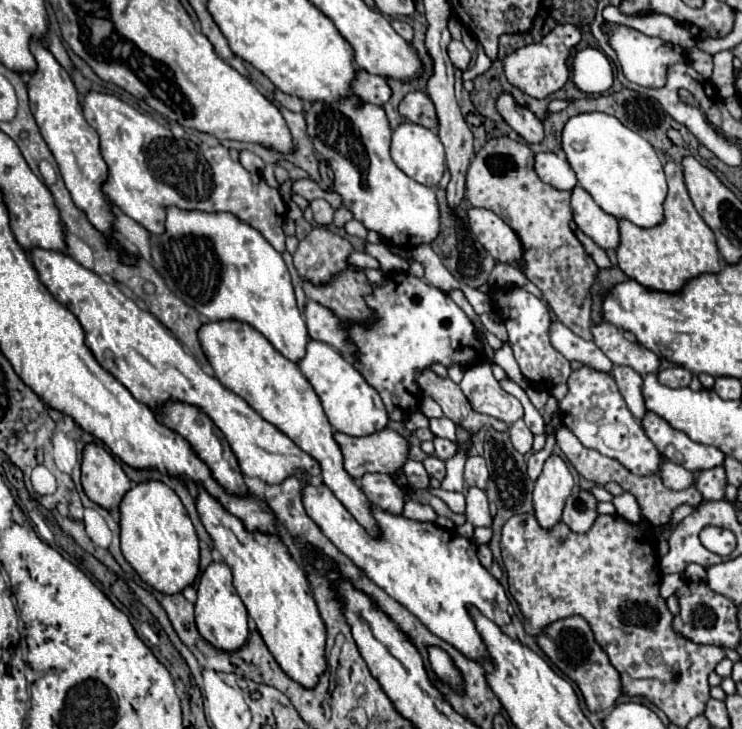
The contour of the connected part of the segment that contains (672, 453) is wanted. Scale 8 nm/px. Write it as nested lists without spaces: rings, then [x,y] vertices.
[[[646,412],[642,426],[646,436],[654,442],[654,446],[666,460],[672,460],[674,464],[680,464],[694,474],[724,464],[726,456],[722,450],[690,440],[684,432],[674,430],[666,420],[656,416],[654,412]]]

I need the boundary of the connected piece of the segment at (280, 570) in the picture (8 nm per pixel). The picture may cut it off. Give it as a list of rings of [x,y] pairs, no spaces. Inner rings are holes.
[[[198,490],[196,508],[204,528],[214,540],[216,550],[230,566],[234,574],[234,588],[242,598],[250,618],[256,622],[256,628],[268,650],[294,682],[304,688],[316,688],[320,674],[324,674],[328,668],[324,656],[326,626],[320,618],[304,570],[294,562],[278,536],[248,532],[244,524],[236,516],[228,514],[208,492]]]

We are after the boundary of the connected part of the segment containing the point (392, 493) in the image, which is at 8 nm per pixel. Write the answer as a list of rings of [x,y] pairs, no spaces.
[[[390,474],[362,476],[362,490],[374,506],[378,506],[390,514],[402,514],[406,490],[398,488]]]

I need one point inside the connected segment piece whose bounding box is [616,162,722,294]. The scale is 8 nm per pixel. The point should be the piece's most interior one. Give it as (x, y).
(665, 259)

